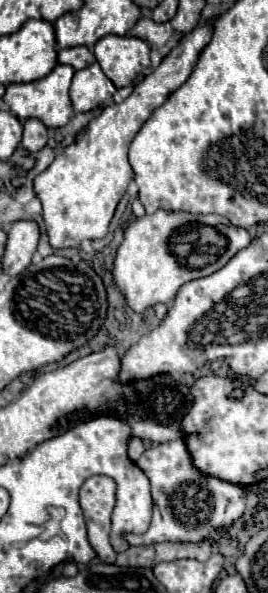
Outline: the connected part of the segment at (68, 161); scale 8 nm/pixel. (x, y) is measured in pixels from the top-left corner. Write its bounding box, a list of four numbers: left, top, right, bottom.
[33,22,213,248]

